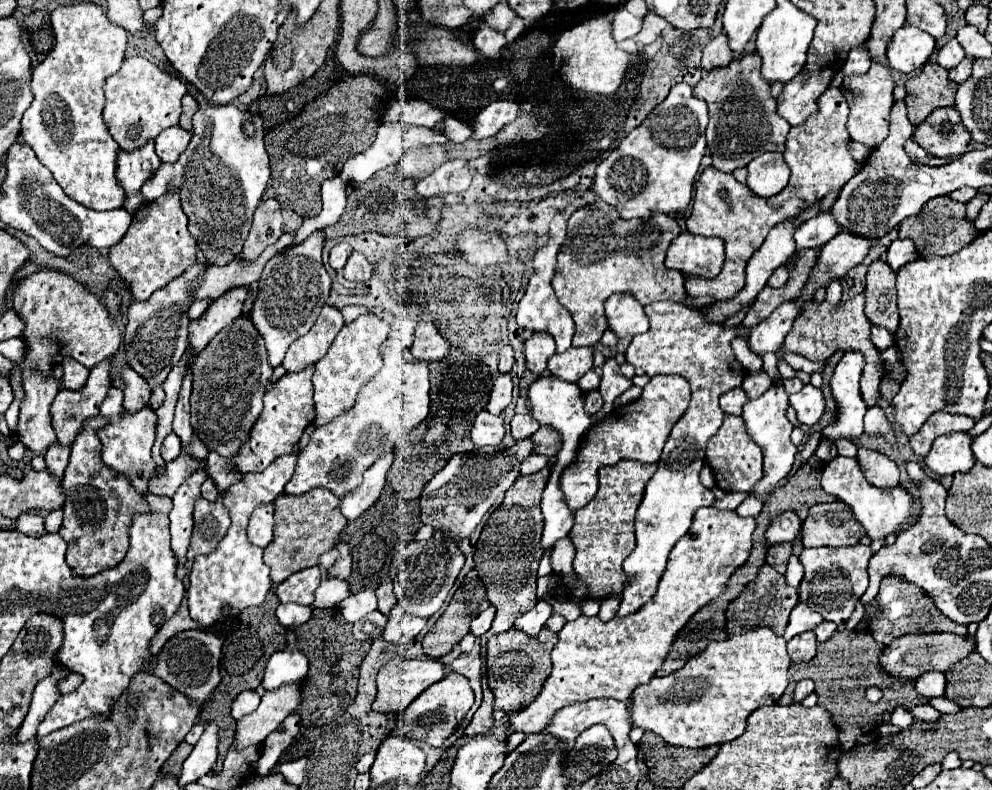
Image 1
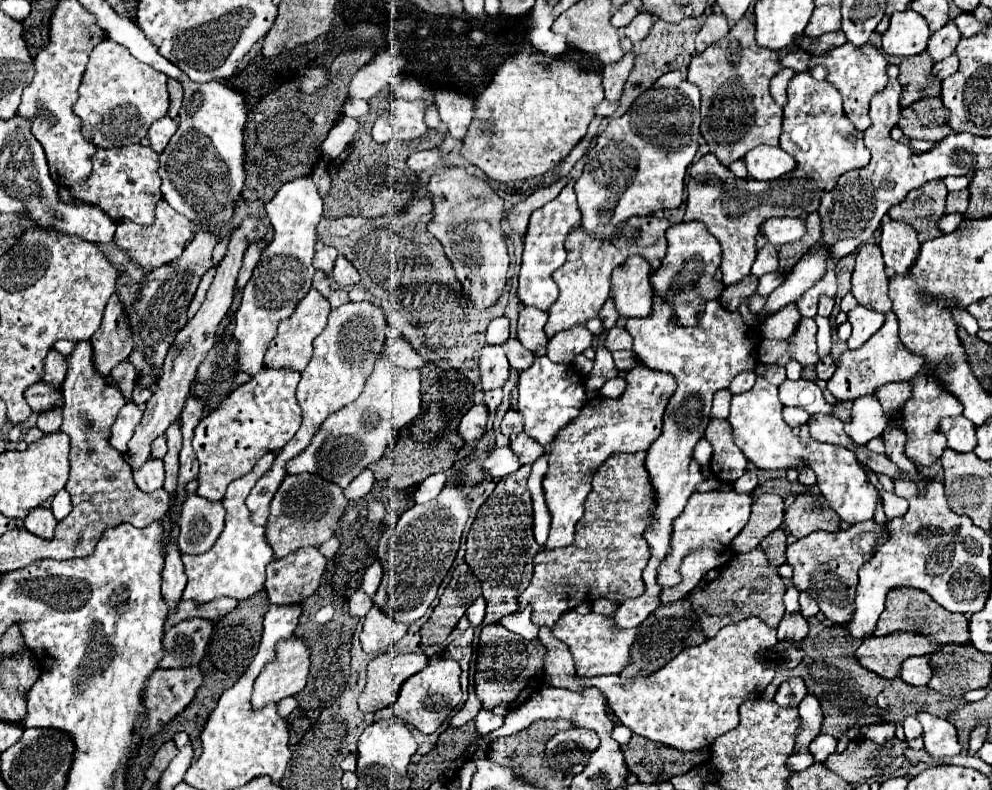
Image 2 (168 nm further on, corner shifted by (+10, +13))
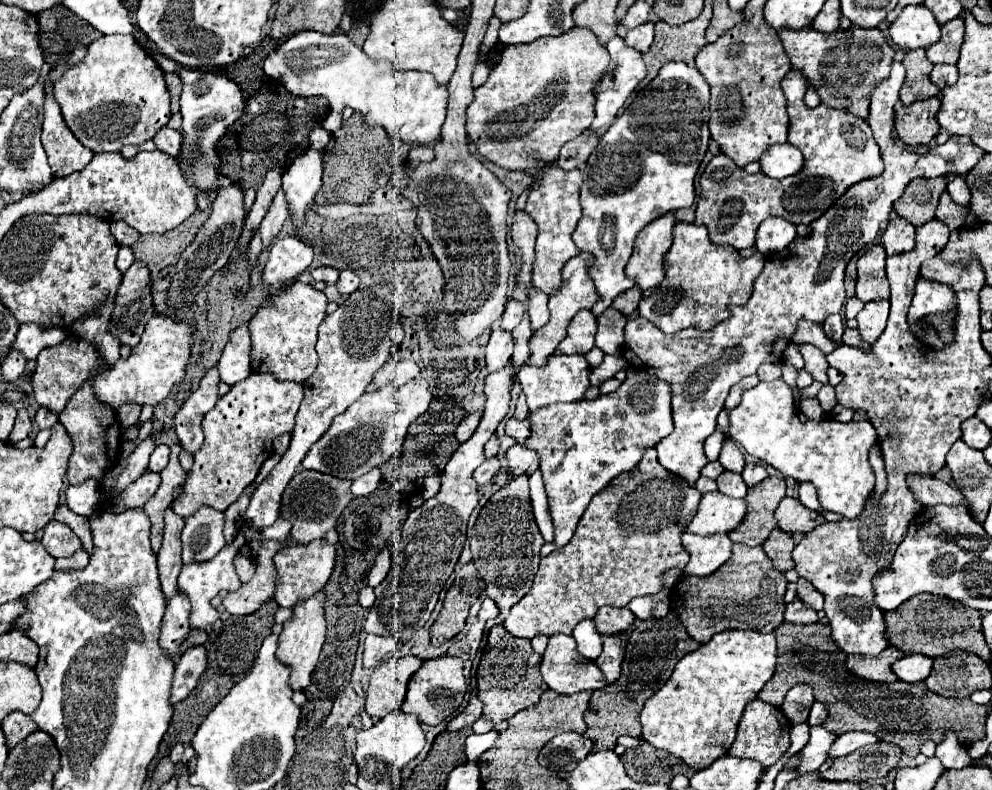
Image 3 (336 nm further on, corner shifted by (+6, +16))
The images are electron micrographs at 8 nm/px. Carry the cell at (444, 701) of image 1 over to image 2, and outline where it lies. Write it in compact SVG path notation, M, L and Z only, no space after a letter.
M438 659L436 663L430 663L424 671L412 675L408 683L400 689L400 699L394 703L394 713L400 721L406 725L412 725L420 733L434 733L456 709L456 705L462 699L460 691L460 665L450 659Z

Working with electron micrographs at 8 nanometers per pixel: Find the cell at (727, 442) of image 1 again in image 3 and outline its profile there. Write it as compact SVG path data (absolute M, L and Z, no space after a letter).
M726 438L724 440L724 448L722 448L722 452L720 452L720 458L718 458L718 462L726 468L726 470L730 470L730 472L742 472L744 470L744 454L740 452L740 448L730 440L730 438Z

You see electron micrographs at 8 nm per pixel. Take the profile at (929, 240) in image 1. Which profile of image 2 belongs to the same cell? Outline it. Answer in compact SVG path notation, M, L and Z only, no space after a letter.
M942 181L926 183L918 191L910 191L902 203L894 205L890 217L912 225L920 243L940 237L942 231L938 221L946 215L946 195L948 189Z

